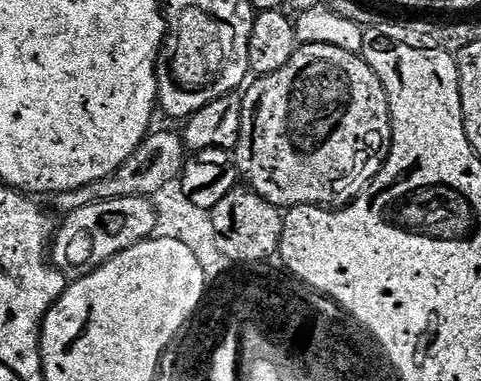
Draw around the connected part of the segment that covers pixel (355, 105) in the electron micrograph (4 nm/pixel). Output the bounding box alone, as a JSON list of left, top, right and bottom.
[236,44,390,208]

